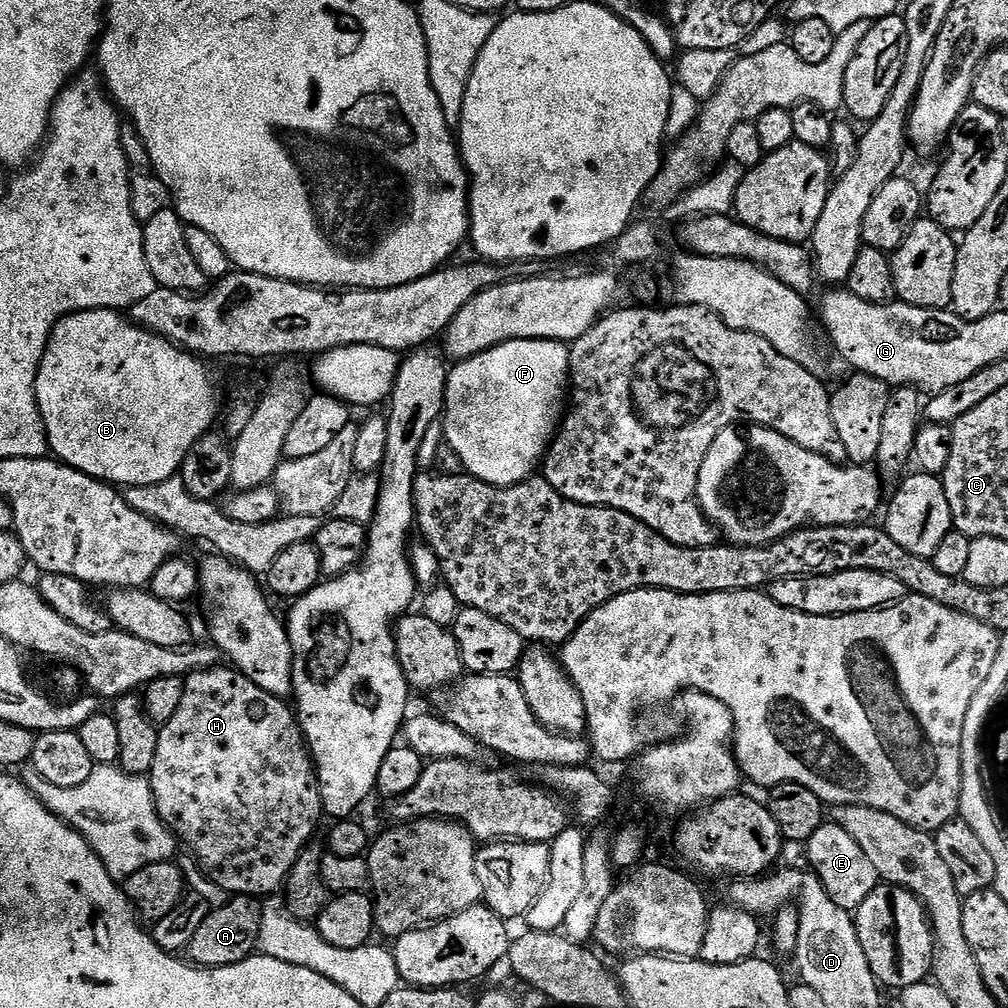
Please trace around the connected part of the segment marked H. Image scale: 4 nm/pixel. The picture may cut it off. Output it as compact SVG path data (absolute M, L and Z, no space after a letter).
M217 666L207 668L201 672L190 672L184 677L184 694L182 703L178 706L174 718L166 722L160 728L158 738L158 754L154 754L154 766L150 773L152 793L154 794L154 806L158 810L160 820L172 831L177 841L182 842L196 855L198 863L204 867L204 872L221 888L224 894L235 894L240 898L257 898L256 896L268 896L285 887L288 875L298 858L309 847L312 835L316 832L320 820L324 816L324 807L320 797L320 780L316 777L316 765L312 762L308 746L304 742L304 734L300 730L300 722L297 713L291 707L288 708L283 699L274 694L266 694L250 678L236 671L231 666Z

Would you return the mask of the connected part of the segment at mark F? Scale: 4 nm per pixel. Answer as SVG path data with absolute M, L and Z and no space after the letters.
M511 340L505 344L494 346L482 354L472 356L469 360L461 360L449 371L448 385L444 395L444 438L447 447L452 447L454 455L460 459L460 464L469 476L476 476L482 482L493 484L499 488L509 488L515 484L529 479L541 467L542 461L548 455L548 449L552 447L560 425L566 415L566 401L570 396L570 373L568 371L568 354L570 348L563 340Z

